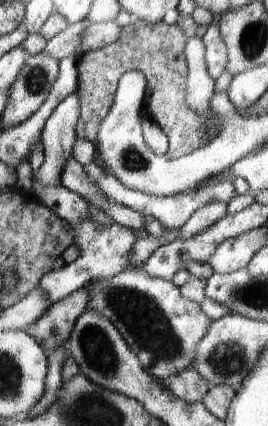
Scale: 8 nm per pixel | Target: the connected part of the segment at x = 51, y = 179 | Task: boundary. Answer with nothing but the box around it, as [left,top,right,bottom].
[33,91,79,185]

